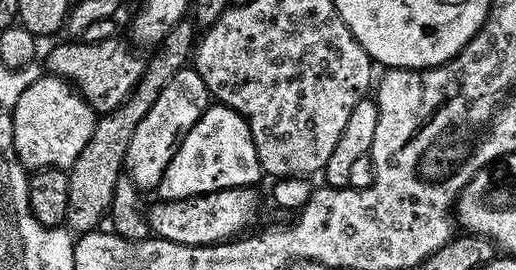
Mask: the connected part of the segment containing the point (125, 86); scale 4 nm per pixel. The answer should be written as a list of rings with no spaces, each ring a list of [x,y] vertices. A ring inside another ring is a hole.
[[[72,38],[67,41],[69,44],[56,44],[48,52],[47,71],[68,81],[97,114],[112,112],[121,108],[134,86],[138,86],[146,63],[145,57],[140,57],[140,52],[127,39],[120,39],[86,42],[82,38]]]

